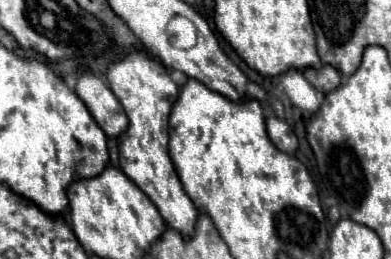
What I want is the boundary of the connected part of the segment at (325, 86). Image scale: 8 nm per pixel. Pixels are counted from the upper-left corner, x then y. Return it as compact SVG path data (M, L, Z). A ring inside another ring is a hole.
M323 65L321 69L307 67L307 69L303 69L303 75L321 93L329 93L331 89L337 89L341 85L341 75L331 65Z

